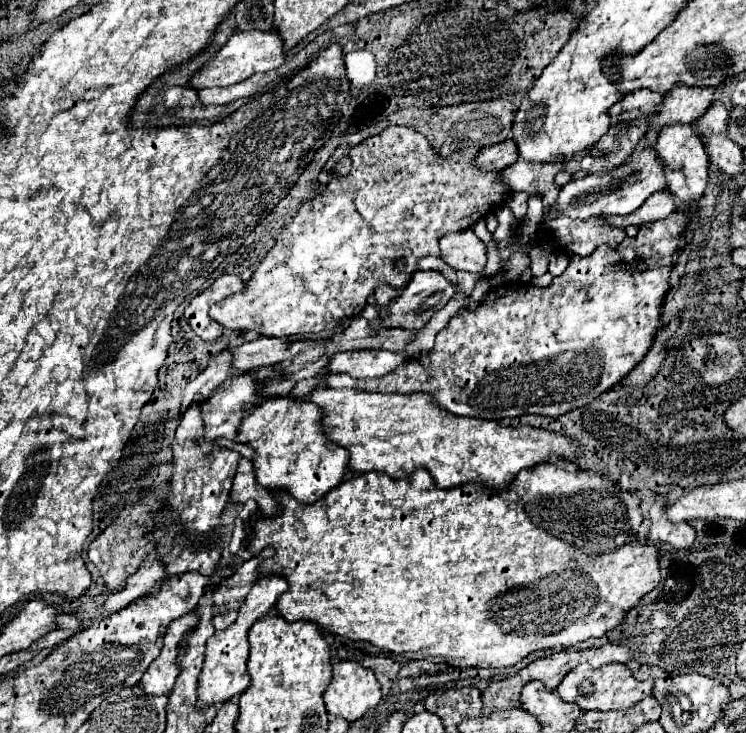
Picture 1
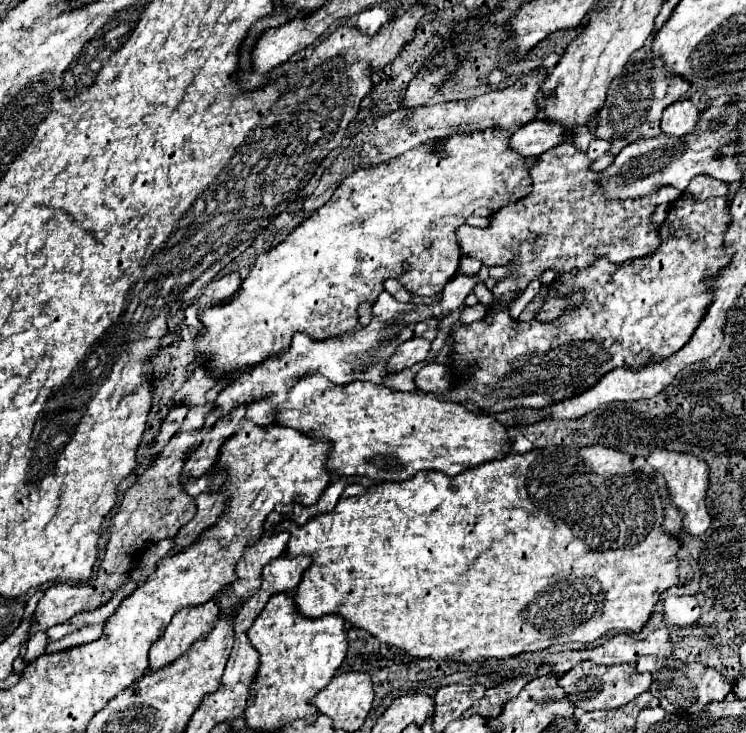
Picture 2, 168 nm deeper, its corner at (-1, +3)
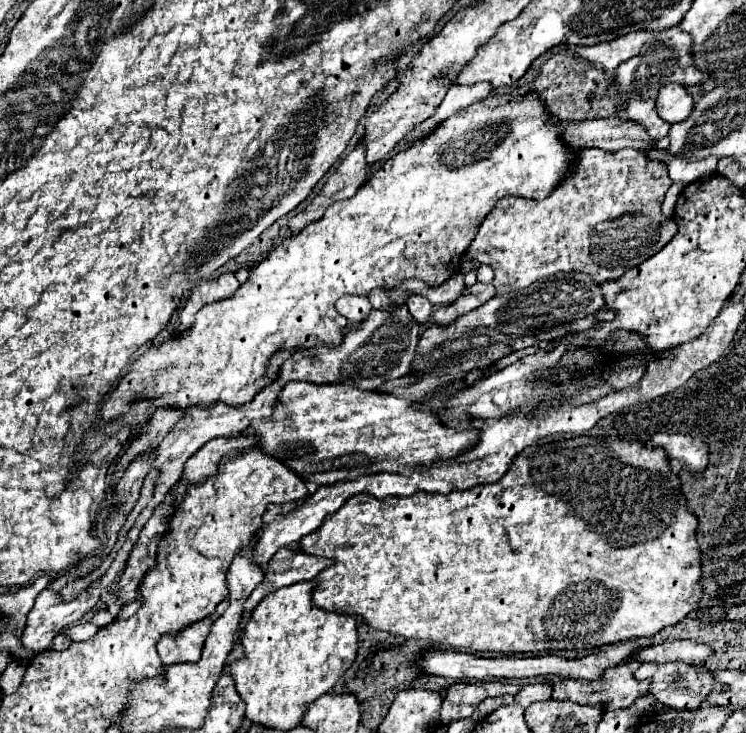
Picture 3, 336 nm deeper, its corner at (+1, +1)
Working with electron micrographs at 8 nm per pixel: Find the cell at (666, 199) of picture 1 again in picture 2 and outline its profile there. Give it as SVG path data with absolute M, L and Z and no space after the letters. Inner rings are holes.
M698 175L690 181L688 189L686 189L688 195L692 195L692 199L708 199L708 197L720 197L720 195L726 195L728 193L728 187L724 181L716 181L714 177L708 177L708 175Z

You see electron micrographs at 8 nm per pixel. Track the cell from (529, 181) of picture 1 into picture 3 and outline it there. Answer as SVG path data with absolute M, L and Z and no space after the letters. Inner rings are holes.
M582 149L570 179L558 185L546 199L500 199L486 215L466 255L480 255L480 263L494 269L494 285L498 293L524 289L542 277L556 275L558 271L582 271L592 275L596 283L614 281L622 273L656 255L676 235L678 225L674 223L674 217L666 217L662 213L662 201L668 187L670 177L662 161L652 161L634 149L614 153Z

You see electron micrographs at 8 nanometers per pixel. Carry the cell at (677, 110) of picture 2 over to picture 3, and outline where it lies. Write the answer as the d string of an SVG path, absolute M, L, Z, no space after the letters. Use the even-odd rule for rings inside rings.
M668 83L658 93L656 111L664 121L668 121L672 125L684 121L686 115L692 113L692 109L694 109L692 97L688 95L686 87L682 87L678 83Z

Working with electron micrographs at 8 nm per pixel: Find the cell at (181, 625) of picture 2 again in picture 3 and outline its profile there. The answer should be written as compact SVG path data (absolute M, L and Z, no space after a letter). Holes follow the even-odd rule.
M225 598L216 607L216 613L186 627L178 635L164 635L158 643L158 653L164 665L174 663L196 663L202 657L202 643L206 641L206 635L210 633L210 627L214 619L218 619L229 605L228 598Z

